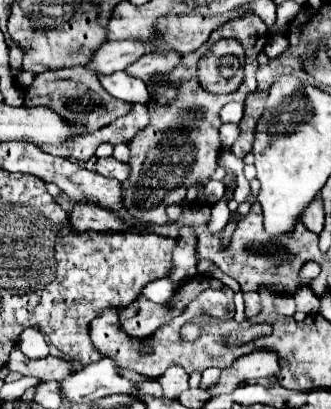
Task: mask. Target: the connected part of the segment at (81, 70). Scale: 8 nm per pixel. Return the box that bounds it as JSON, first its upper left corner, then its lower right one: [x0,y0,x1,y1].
[24,67,132,129]

